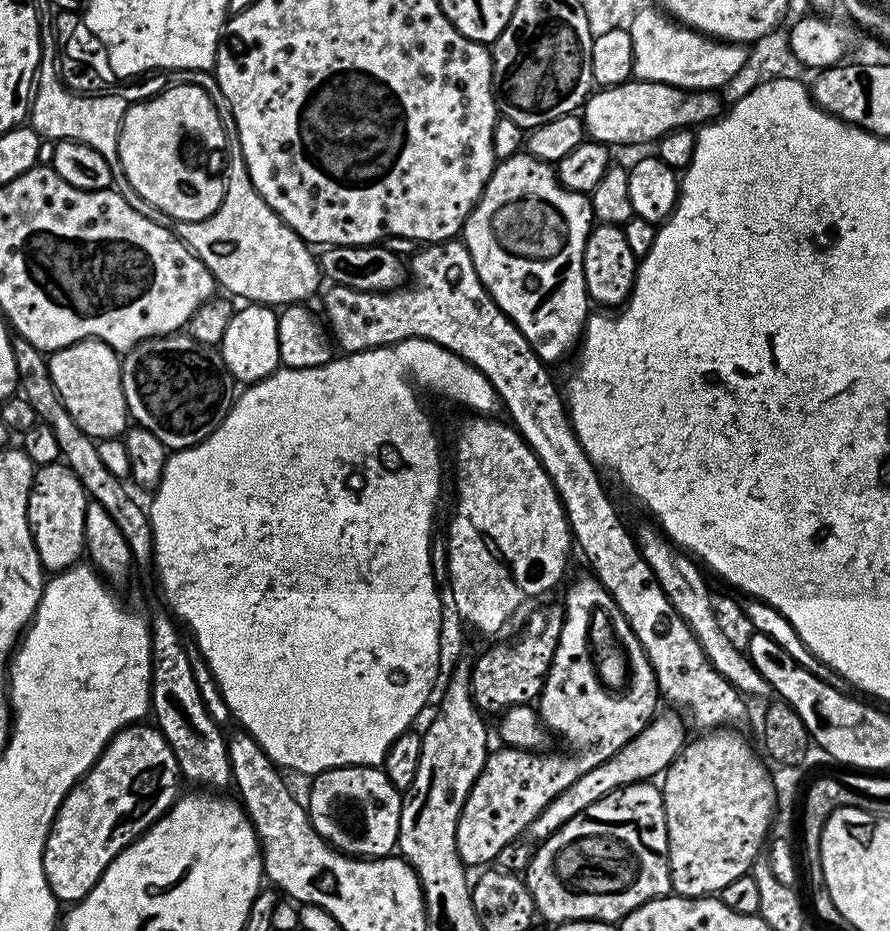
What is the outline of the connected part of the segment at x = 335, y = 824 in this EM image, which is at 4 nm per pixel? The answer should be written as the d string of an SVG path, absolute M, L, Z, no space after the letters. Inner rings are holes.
M383 767L326 769L311 782L306 807L312 828L331 844L337 852L351 858L377 858L388 856L400 839L400 809L402 795L392 785Z

